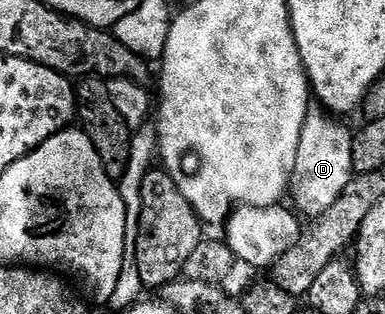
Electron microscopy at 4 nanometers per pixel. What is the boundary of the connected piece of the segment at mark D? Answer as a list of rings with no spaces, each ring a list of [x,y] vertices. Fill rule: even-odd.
[[[311,100],[300,125],[299,144],[294,144],[294,164],[290,164],[290,172],[286,172],[286,184],[282,184],[282,192],[278,192],[280,201],[287,202],[302,216],[318,212],[320,208],[330,210],[330,200],[336,198],[342,184],[355,173],[350,165],[349,147],[345,139],[342,140],[337,124],[331,123],[327,117],[329,115],[322,105]]]

